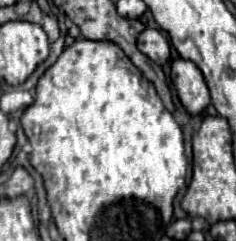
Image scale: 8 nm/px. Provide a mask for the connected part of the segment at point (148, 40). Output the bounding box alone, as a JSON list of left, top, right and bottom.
[138,29,172,65]

